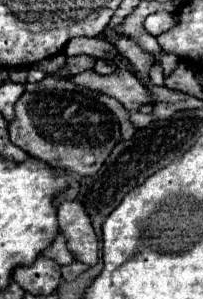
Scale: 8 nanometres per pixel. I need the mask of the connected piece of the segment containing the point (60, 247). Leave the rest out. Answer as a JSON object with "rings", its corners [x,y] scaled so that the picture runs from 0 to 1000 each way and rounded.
{"rings":[[[291,783],[281,796],[271,796],[271,809],[212,843],[212,856],[232,856],[232,863],[251,863],[251,870],[271,870],[281,883],[300,883],[300,890],[330,890],[330,883],[350,883],[369,863],[360,863],[360,849],[330,836],[330,816],[320,816],[320,796]]]}

